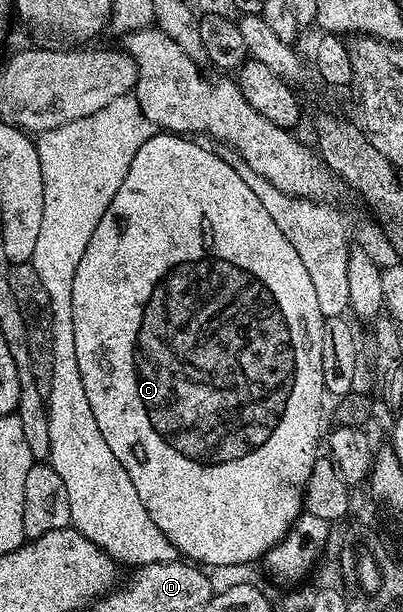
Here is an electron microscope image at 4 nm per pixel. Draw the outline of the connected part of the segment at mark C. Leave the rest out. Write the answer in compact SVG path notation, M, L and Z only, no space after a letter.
M156 131L146 143L138 149L134 155L133 162L130 163L129 173L122 180L122 185L114 199L110 200L110 205L106 213L102 215L101 222L95 227L94 233L90 236L90 241L86 244L85 254L82 259L78 259L78 271L74 271L74 291L73 291L73 321L74 321L74 344L75 354L78 357L78 368L82 375L82 384L86 387L86 403L90 403L90 408L94 411L94 417L98 421L98 431L102 431L102 439L106 439L110 451L114 451L114 459L126 467L130 475L130 483L134 491L138 491L138 499L142 499L142 507L150 515L154 523L162 530L162 535L174 543L177 554L189 562L200 567L208 565L244 565L247 561L259 562L265 553L269 553L273 547L288 534L290 527L296 522L305 508L305 489L310 479L311 469L318 456L318 450L322 445L322 433L320 437L320 412L324 409L324 397L326 390L322 379L322 343L324 342L324 322L326 318L322 311L318 311L318 298L314 292L314 283L310 279L310 274L306 271L306 266L302 264L302 259L298 256L298 251L294 251L294 246L290 244L290 239L282 235L282 231L275 225L274 219L270 219L266 207L262 207L262 199L250 191L246 179L242 179L240 169L232 166L230 162L223 161L216 153L211 153L204 145L199 145L199 140L189 139L184 135L177 135L167 131Z

